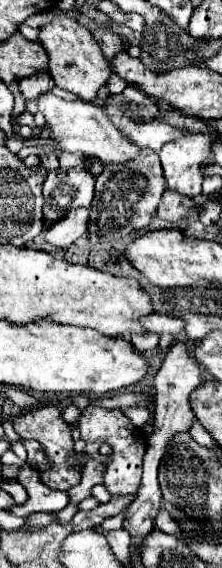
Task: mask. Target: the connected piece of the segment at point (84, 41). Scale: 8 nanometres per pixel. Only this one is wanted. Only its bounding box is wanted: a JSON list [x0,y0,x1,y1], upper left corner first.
[39,17,111,101]

